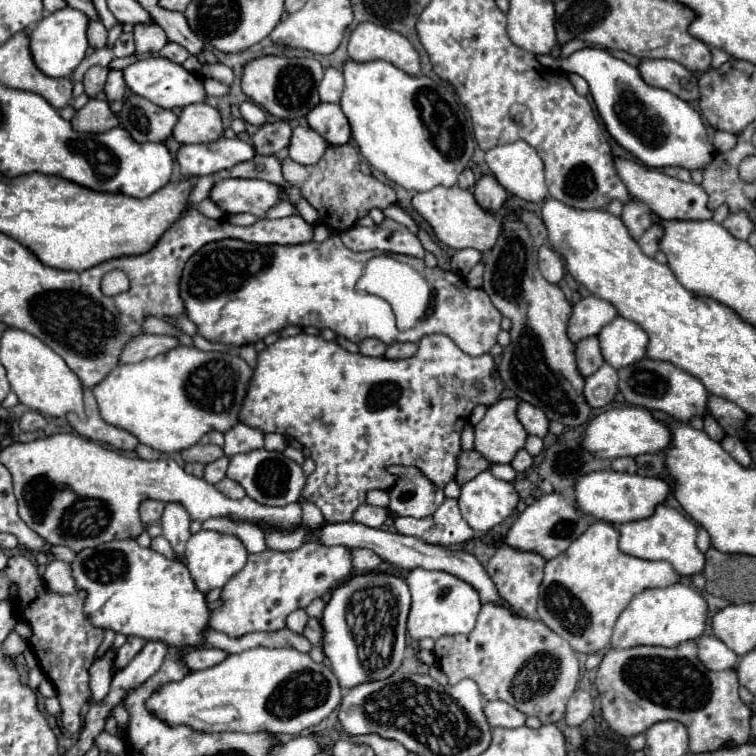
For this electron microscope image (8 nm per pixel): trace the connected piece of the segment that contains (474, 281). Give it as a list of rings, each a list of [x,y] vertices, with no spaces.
[[[478,262],[478,264],[470,270],[470,274],[466,276],[466,284],[468,284],[470,288],[480,288],[480,286],[482,286],[482,272],[484,272],[484,262]]]

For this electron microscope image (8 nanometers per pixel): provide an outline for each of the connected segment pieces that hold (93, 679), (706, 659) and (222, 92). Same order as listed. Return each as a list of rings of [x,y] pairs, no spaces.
[[[108,650],[104,654],[104,658],[94,662],[92,668],[90,668],[90,692],[92,692],[94,702],[102,702],[106,698],[106,694],[110,692],[112,660],[114,660],[114,652]]]
[[[702,636],[698,640],[698,658],[710,670],[734,668],[736,662],[738,662],[736,654],[716,636]]]
[[[204,80],[204,90],[208,96],[226,96],[230,92],[226,84],[216,82],[216,80]]]

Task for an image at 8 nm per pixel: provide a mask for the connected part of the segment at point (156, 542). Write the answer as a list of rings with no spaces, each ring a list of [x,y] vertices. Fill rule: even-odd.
[[[156,536],[156,538],[152,538],[150,548],[156,550],[156,552],[160,552],[160,554],[164,554],[166,558],[176,558],[174,552],[172,552],[172,548],[170,548],[170,544],[168,544],[168,540],[166,540],[164,536]]]

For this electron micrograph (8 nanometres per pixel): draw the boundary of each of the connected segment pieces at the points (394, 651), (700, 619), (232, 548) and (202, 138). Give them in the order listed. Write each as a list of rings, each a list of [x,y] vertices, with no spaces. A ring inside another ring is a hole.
[[[368,572],[332,590],[320,622],[324,628],[324,654],[342,688],[384,680],[398,670],[406,650],[408,612],[410,592],[406,582],[398,576]]]
[[[682,582],[656,588],[656,590],[644,590],[632,598],[632,602],[626,606],[626,610],[620,614],[614,634],[612,634],[612,646],[614,648],[632,648],[632,646],[678,646],[686,640],[696,640],[704,634],[708,618],[708,604],[702,598],[702,594]]]
[[[200,530],[198,534],[192,534],[186,544],[186,566],[190,570],[190,576],[200,592],[210,592],[214,588],[222,588],[232,576],[236,576],[244,564],[246,564],[246,548],[240,542],[238,536],[232,534],[218,534],[210,530]]]
[[[190,104],[182,108],[178,124],[174,126],[174,140],[180,144],[208,144],[222,136],[224,126],[220,112],[206,104]]]

